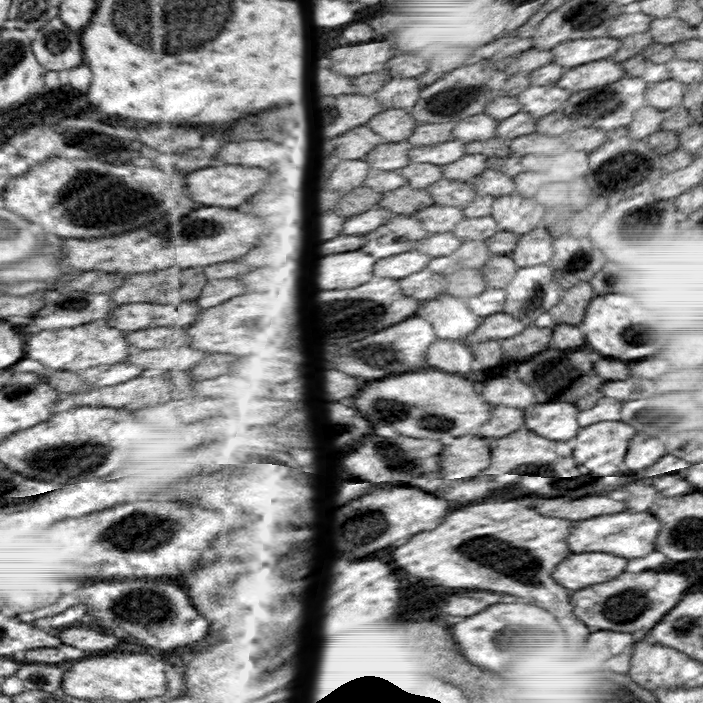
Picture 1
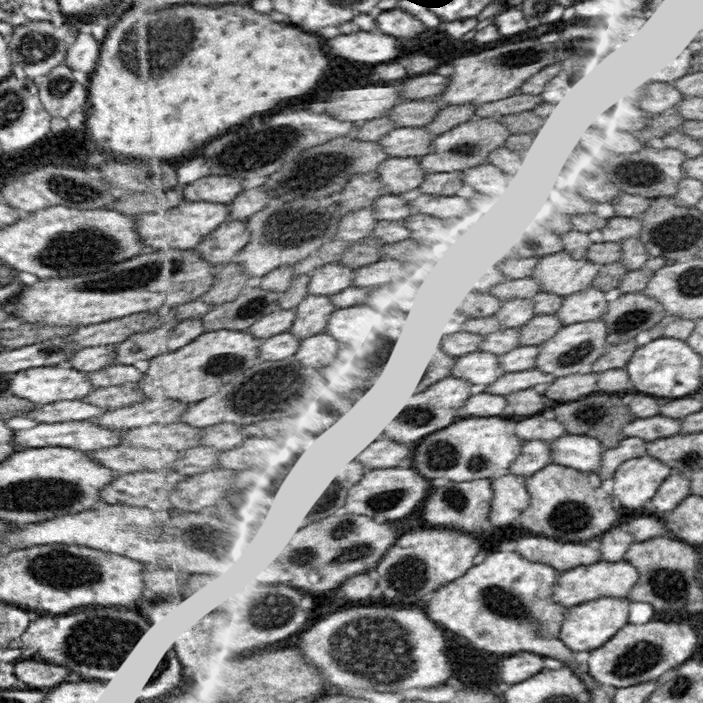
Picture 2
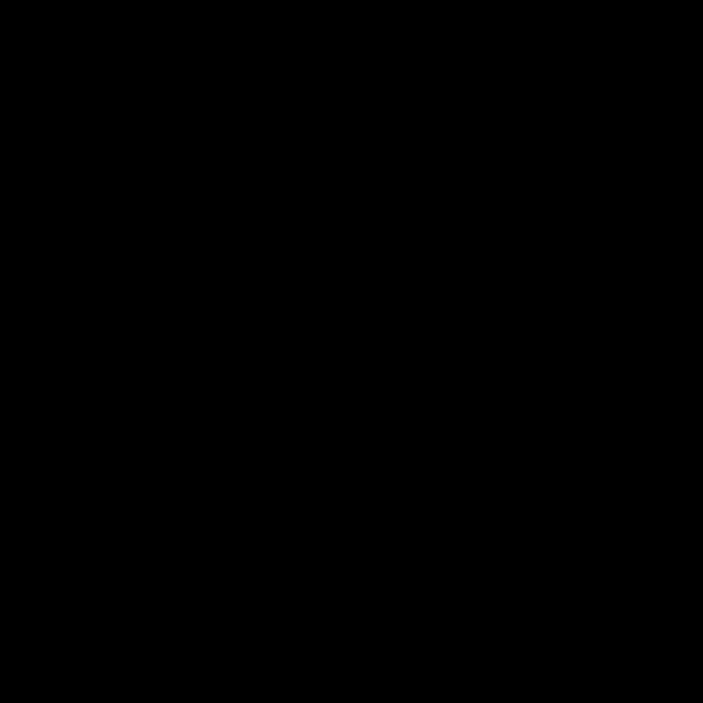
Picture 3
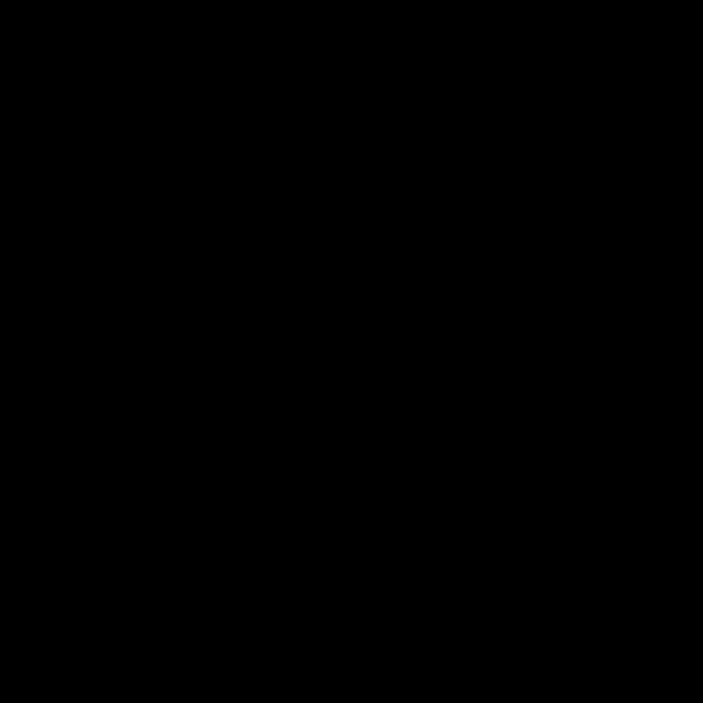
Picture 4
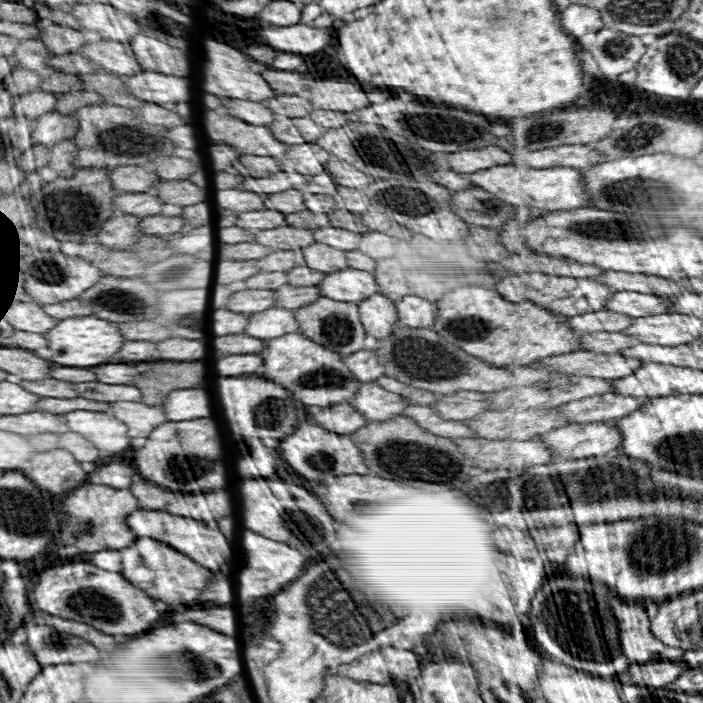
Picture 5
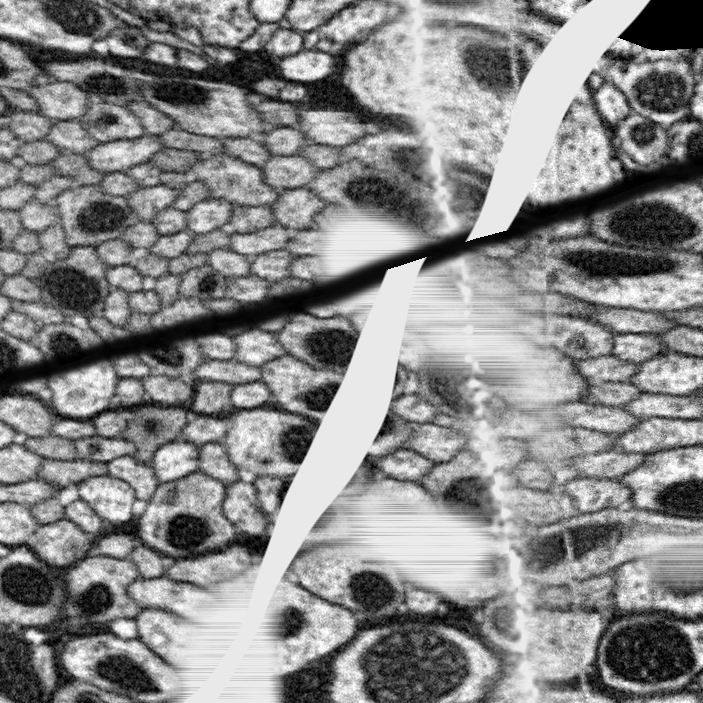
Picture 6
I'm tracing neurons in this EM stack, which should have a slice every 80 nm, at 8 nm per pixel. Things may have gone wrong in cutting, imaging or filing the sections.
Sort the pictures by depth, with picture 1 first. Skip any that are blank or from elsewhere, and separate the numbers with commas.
1, 2, 6, 5

